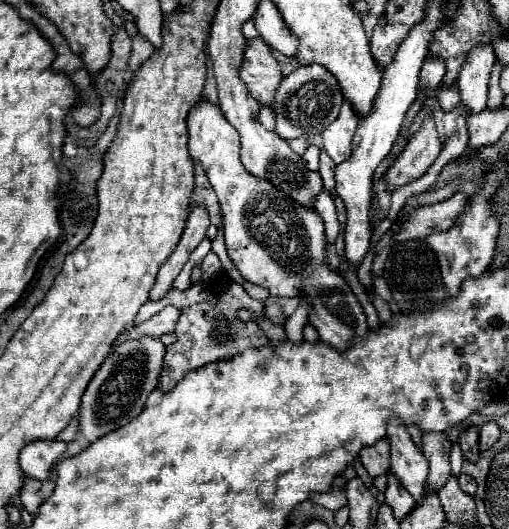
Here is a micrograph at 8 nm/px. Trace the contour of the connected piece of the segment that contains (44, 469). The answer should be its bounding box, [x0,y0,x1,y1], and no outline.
[19,441,67,481]

